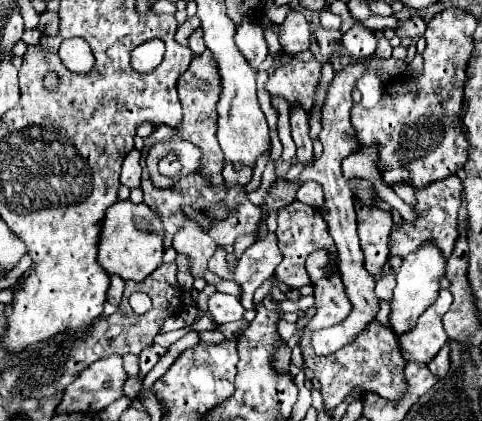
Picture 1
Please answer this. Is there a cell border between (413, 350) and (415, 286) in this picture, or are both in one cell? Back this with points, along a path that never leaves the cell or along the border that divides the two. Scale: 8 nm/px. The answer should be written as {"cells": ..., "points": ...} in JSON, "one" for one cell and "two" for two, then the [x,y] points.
{"cells":"two","points":[[398,335],[399,333],[407,332],[413,325],[416,325],[418,318],[436,301],[441,290]]}

